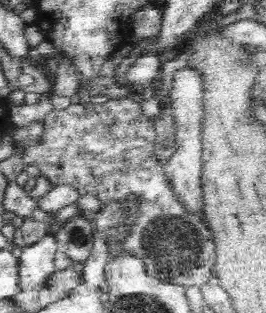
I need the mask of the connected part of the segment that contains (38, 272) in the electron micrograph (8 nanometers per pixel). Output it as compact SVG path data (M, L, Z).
M47 233L38 243L17 252L20 293L32 291L37 294L48 286L49 279L56 272L54 254L57 250L57 239Z

